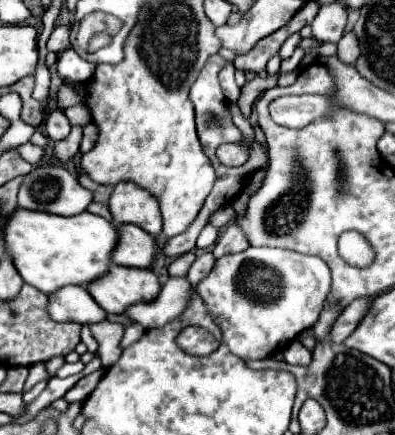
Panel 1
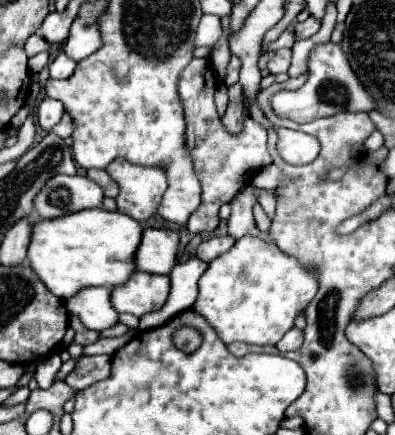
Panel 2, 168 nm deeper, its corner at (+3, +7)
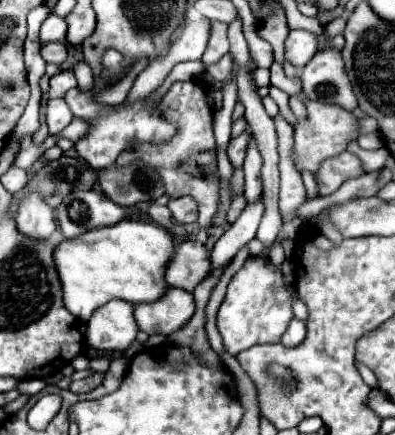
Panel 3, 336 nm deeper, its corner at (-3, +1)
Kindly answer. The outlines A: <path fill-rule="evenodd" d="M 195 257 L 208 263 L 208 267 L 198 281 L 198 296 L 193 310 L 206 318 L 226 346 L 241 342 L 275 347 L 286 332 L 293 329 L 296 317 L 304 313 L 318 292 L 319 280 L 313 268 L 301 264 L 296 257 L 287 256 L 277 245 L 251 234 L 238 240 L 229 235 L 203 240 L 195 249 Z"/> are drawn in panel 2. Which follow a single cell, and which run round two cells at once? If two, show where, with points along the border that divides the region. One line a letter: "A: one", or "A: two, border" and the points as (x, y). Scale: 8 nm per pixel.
A: two, border (235, 240), (232, 246), (228, 247), (208, 264)

